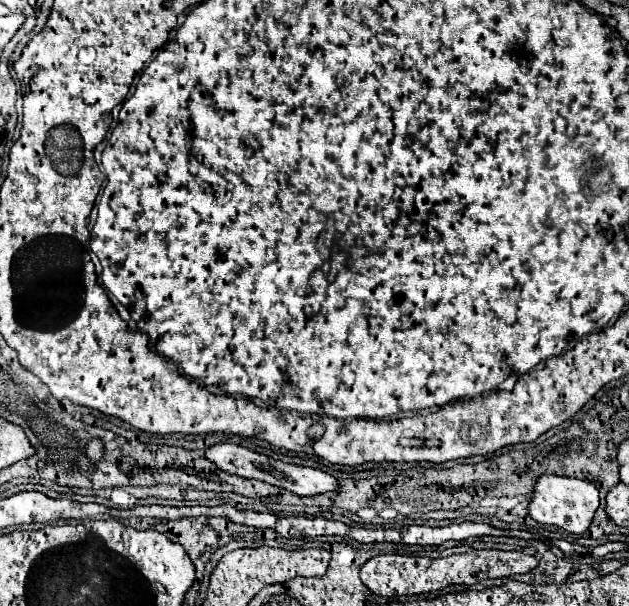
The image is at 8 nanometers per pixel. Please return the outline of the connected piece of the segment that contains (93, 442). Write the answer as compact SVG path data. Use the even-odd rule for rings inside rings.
M99 437L89 439L87 445L85 445L85 455L87 455L87 459L89 459L91 463L99 463L99 461L103 459L103 455L105 455L105 445L103 445L103 441L101 441Z

